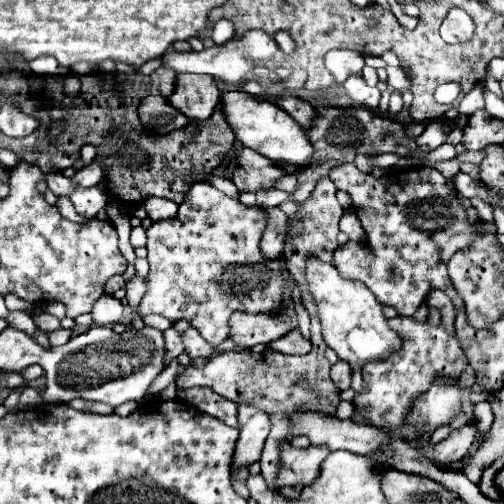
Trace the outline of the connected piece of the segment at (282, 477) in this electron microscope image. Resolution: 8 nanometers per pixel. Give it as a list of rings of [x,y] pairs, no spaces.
[[[285,443],[281,447],[281,457],[279,457],[277,485],[279,487],[311,485],[319,477],[319,465],[327,455],[329,455],[329,449],[325,449],[325,445],[321,447],[309,445],[307,449],[299,449],[299,447],[293,447],[291,443]]]

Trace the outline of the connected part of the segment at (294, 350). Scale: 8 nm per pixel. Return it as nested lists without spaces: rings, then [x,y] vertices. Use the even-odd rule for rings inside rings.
[[[293,329],[285,337],[269,343],[267,347],[273,349],[273,351],[277,351],[277,353],[285,353],[285,355],[305,355],[305,353],[311,351],[311,343],[303,339],[303,335],[301,335],[299,329]]]

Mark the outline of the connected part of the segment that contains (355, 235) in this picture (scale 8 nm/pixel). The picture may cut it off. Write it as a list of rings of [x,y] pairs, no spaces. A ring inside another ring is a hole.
[[[345,211],[343,219],[341,219],[341,231],[347,233],[347,237],[351,241],[363,241],[363,229],[361,229],[361,223],[357,221],[357,215],[353,211]]]

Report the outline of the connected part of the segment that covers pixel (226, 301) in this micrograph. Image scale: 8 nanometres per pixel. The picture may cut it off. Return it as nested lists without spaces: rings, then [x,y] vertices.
[[[209,181],[193,183],[185,201],[179,205],[179,213],[173,219],[155,221],[147,229],[147,259],[149,275],[145,277],[147,293],[137,305],[137,315],[157,313],[169,321],[187,319],[209,343],[219,345],[229,337],[229,317],[233,311],[247,313],[273,313],[285,305],[287,299],[287,275],[279,259],[269,261],[261,249],[261,233],[265,231],[265,217],[259,209],[241,205],[237,199],[227,197]]]

